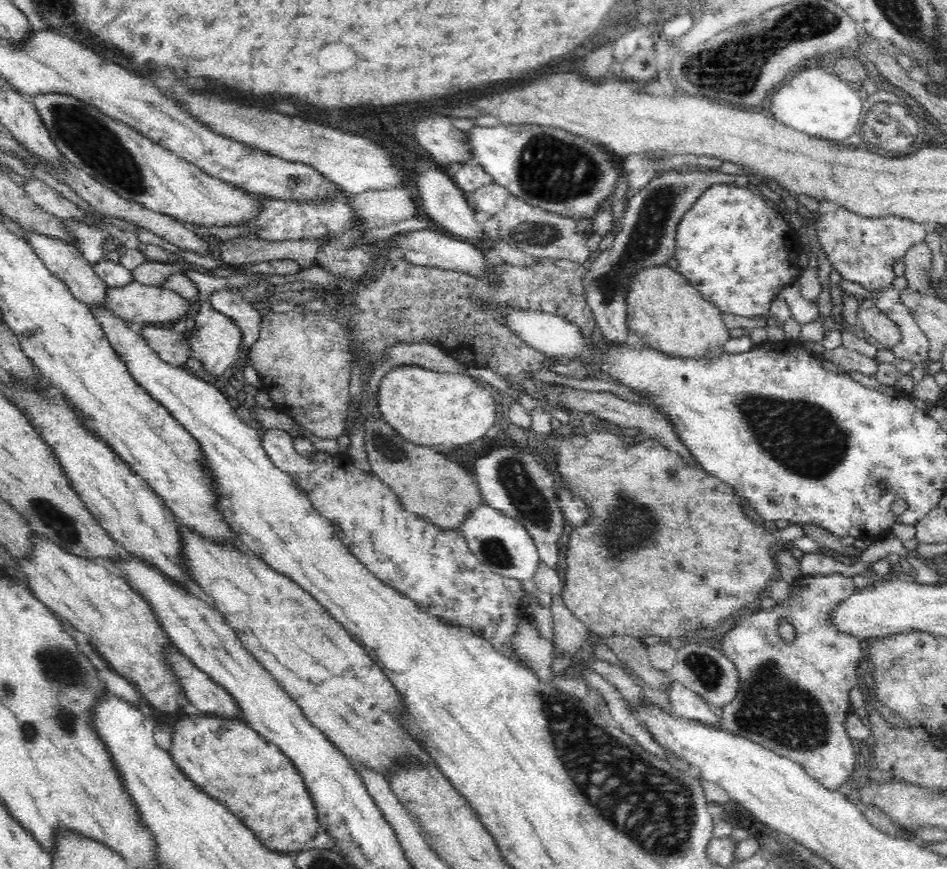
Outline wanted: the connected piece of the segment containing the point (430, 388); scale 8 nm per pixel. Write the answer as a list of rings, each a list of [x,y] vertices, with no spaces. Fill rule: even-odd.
[[[402,365],[391,368],[381,379],[378,402],[381,417],[410,442],[424,446],[454,444],[464,446],[482,438],[495,423],[496,402],[493,390],[467,373],[434,372],[422,366]]]

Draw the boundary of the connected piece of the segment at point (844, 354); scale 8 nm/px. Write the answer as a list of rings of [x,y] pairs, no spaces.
[[[843,346],[835,350],[825,349],[820,354],[818,360],[826,370],[849,374],[858,371],[871,382],[874,379],[879,365],[879,361],[876,358],[858,354],[858,352],[848,350],[848,348],[844,348]]]

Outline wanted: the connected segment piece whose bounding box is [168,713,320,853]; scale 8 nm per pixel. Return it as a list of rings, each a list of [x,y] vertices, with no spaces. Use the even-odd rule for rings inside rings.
[[[213,714],[186,715],[173,725],[169,753],[180,770],[200,789],[252,830],[266,848],[278,853],[305,850],[306,842],[314,838],[320,825],[312,797],[292,761],[271,742],[264,740],[255,730],[238,718],[220,718]]]

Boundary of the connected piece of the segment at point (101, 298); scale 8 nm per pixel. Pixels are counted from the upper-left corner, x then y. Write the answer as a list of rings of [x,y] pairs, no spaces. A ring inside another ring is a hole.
[[[23,228],[20,229],[22,229],[24,238],[30,247],[44,261],[48,270],[52,271],[54,275],[64,281],[64,284],[68,285],[68,289],[70,289],[76,300],[87,304],[89,307],[96,306],[96,304],[106,305],[106,294],[108,294],[109,286],[96,275],[94,267],[90,265],[86,257],[82,254],[82,251],[76,245],[66,244],[63,240],[58,240],[48,235],[44,236],[35,232],[25,232]]]

